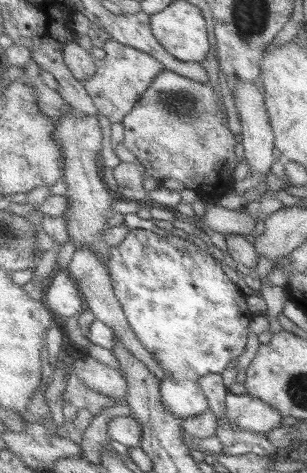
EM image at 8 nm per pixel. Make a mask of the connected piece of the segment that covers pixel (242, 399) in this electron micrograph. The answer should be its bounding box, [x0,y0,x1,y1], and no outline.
[226,393,282,433]

